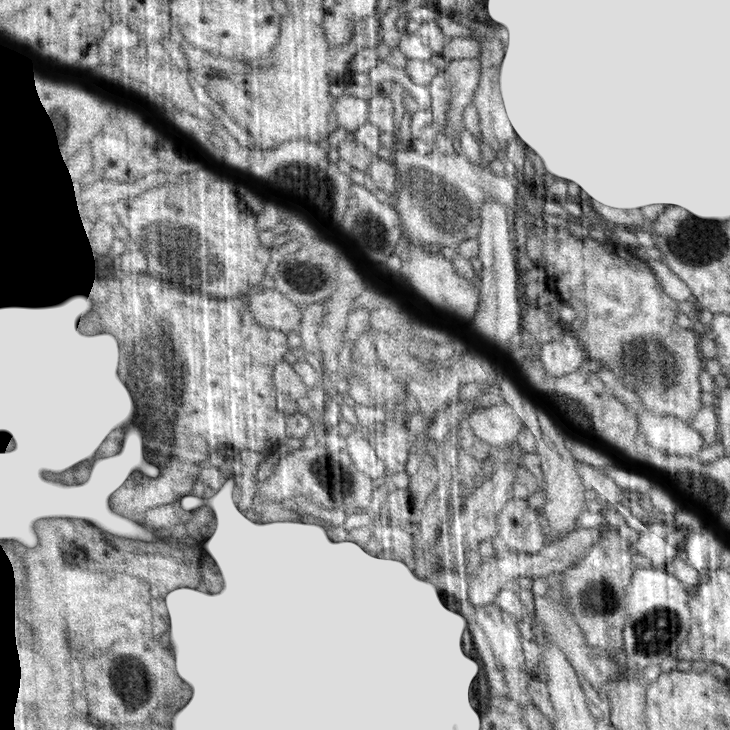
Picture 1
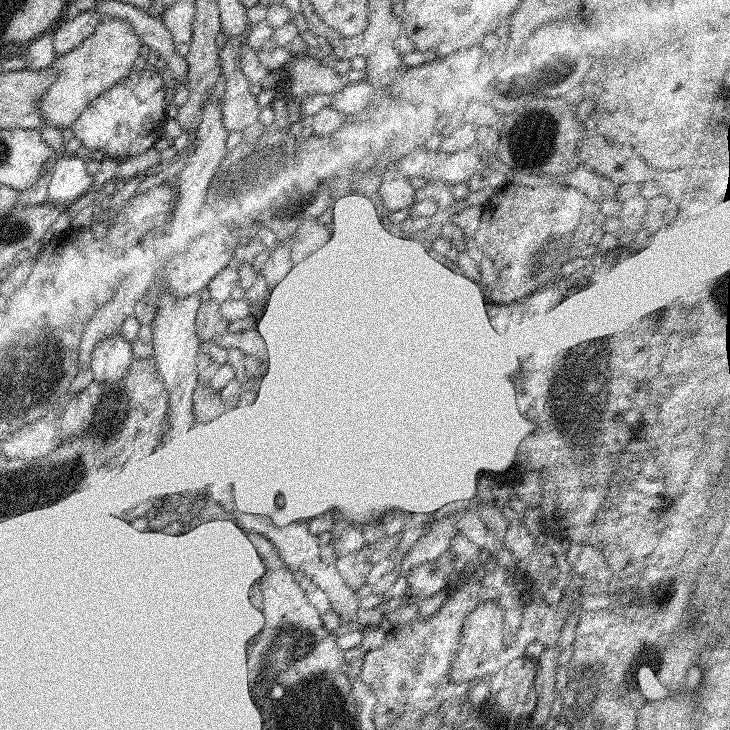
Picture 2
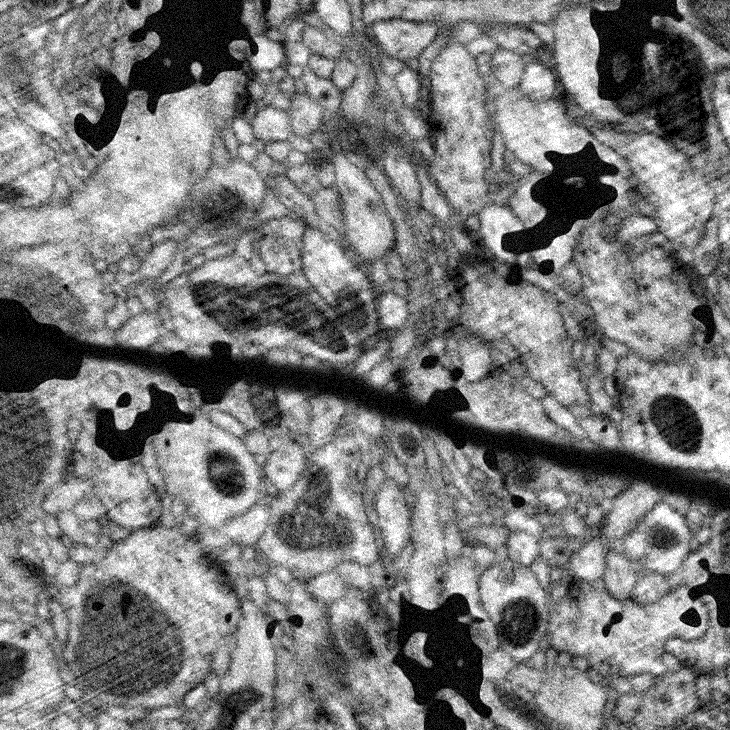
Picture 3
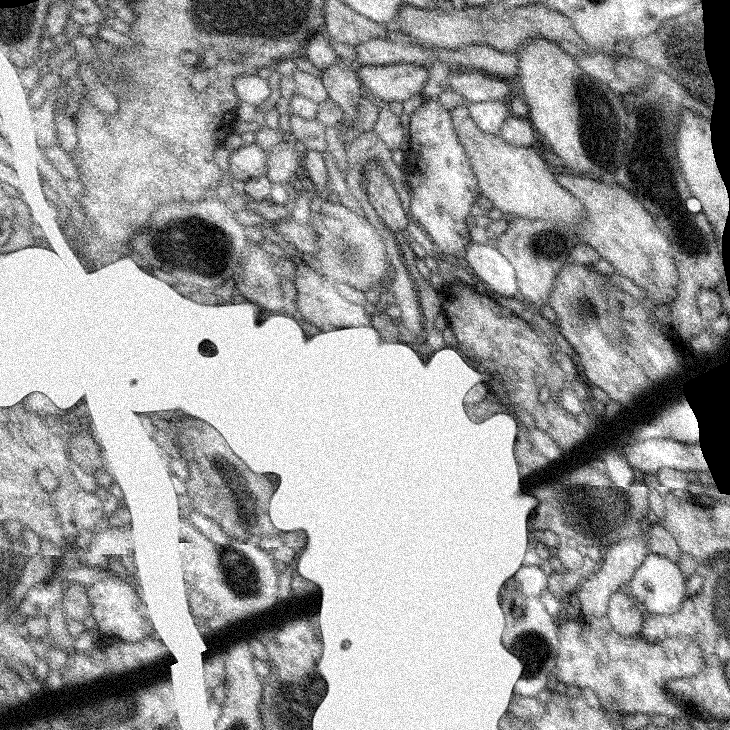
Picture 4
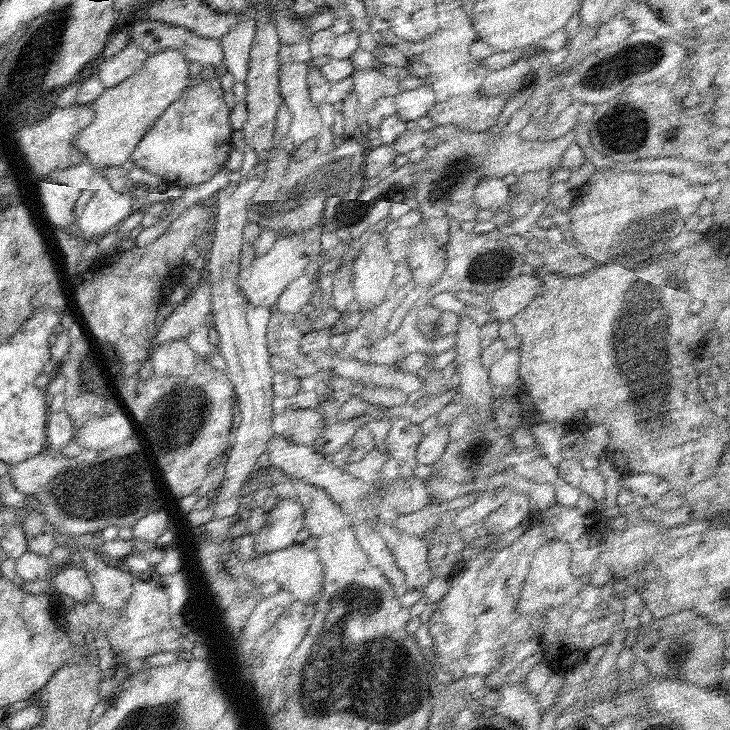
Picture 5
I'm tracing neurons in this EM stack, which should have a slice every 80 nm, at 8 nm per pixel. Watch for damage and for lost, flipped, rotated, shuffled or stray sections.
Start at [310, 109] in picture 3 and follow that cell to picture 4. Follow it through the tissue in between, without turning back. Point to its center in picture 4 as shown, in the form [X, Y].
[284, 163]

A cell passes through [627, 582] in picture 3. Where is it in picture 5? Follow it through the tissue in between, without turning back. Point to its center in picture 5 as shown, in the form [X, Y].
[71, 582]

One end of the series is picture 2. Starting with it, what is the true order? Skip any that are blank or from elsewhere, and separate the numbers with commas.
2, 5, 1, 4, 3

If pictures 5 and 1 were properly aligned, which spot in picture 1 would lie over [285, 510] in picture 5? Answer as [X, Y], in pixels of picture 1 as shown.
[511, 510]

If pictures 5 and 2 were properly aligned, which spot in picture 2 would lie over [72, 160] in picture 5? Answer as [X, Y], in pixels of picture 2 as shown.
[24, 124]

